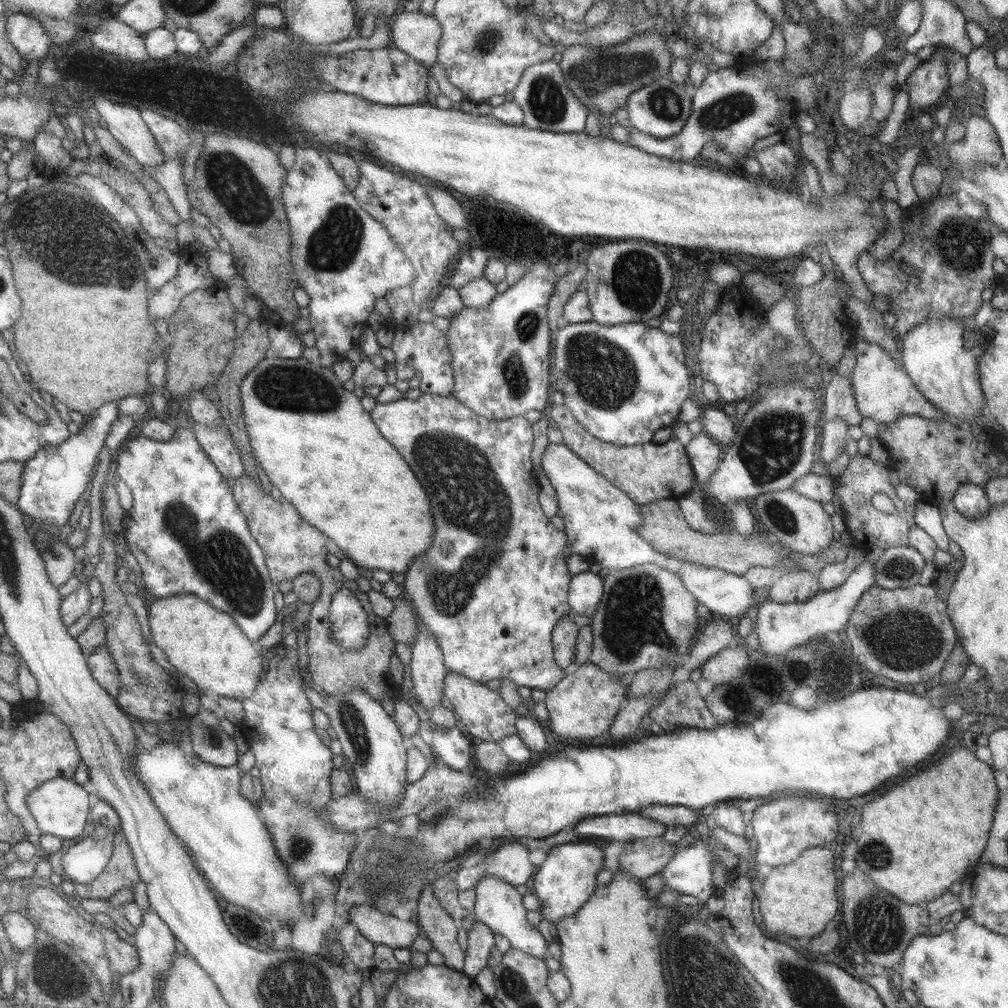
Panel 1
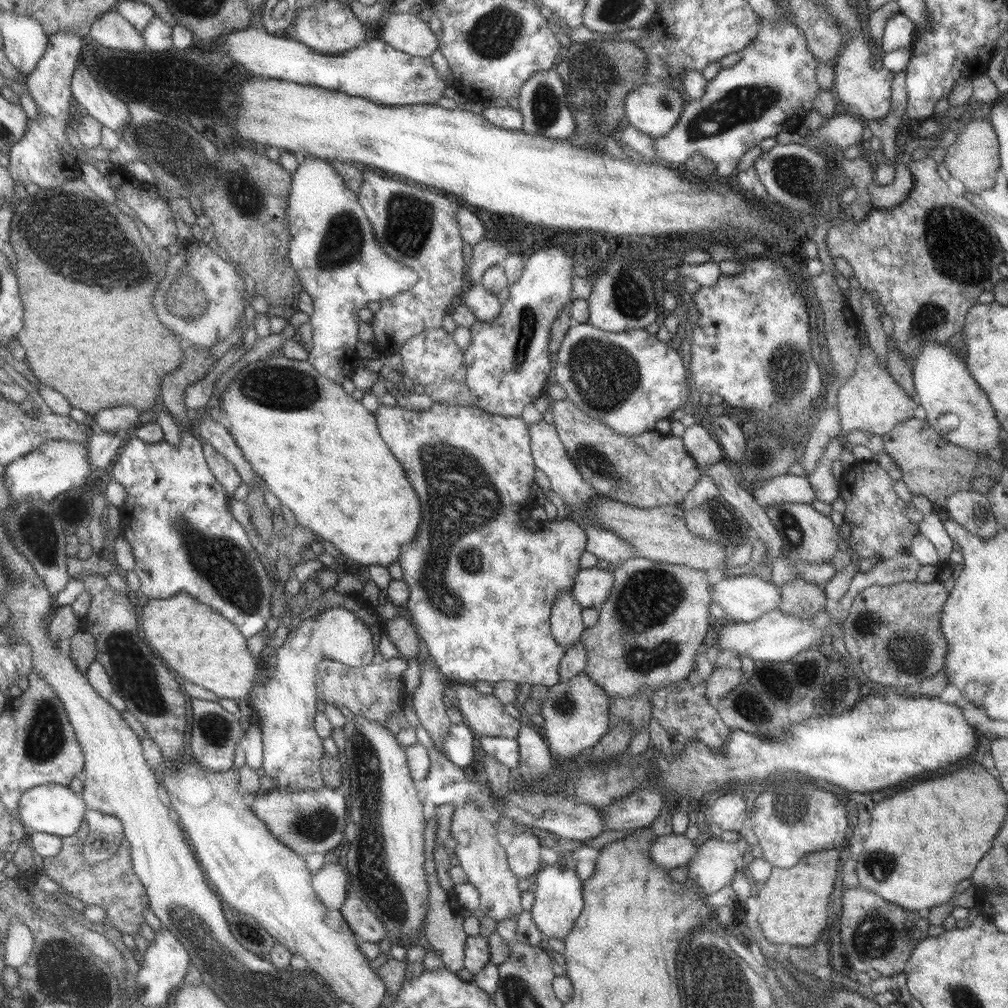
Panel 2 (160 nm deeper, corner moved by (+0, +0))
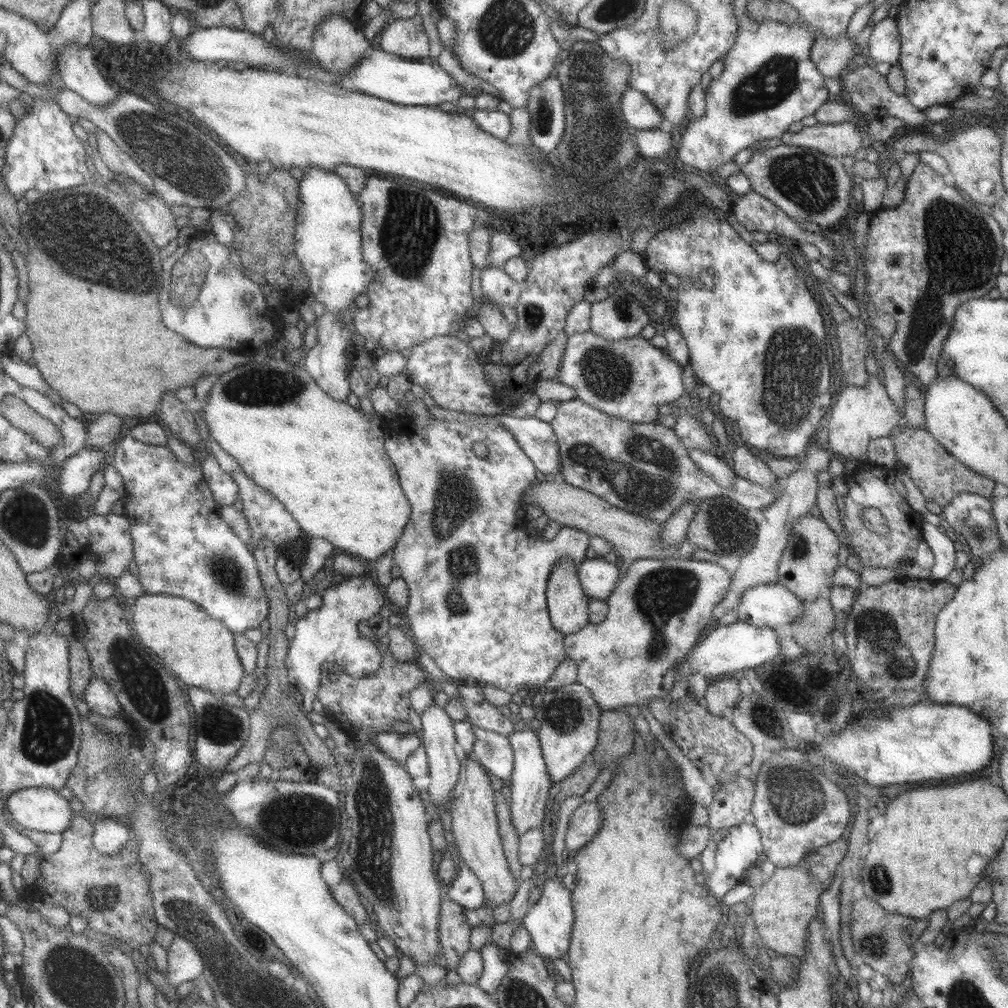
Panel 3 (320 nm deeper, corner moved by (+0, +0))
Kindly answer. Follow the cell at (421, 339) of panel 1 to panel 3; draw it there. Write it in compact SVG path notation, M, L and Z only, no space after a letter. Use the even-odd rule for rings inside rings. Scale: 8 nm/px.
M435 336L411 347L405 374L409 382L421 386L441 408L485 416L503 412L500 395L484 378L480 356L456 336Z

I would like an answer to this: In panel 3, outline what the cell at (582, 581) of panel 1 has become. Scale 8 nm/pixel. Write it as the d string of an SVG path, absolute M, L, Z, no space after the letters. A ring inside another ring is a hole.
M585 557L577 566L577 578L589 599L606 600L617 585L619 570L607 557Z

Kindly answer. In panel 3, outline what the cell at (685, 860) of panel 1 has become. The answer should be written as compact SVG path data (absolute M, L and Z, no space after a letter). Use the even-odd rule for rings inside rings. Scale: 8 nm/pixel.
M739 823L725 836L717 836L715 870L706 876L705 888L717 900L743 880L745 871L762 859L759 831L752 825Z

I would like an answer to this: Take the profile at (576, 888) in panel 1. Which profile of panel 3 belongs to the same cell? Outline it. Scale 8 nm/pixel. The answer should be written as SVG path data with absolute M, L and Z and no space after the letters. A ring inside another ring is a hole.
M553 876L545 880L538 901L530 907L520 924L531 938L531 950L534 954L551 963L568 953L573 920L575 916L571 906L570 890L563 888L561 878Z

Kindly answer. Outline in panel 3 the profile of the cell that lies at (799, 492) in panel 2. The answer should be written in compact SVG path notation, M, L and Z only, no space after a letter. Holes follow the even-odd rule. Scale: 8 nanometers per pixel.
M575 398L558 403L550 425L559 444L562 482L592 492L611 507L657 524L664 523L685 503L697 504L723 495L742 508L762 511L779 496L781 480L770 488L763 488L737 477L724 491L687 457L688 450L673 430L654 421L632 423L609 416Z

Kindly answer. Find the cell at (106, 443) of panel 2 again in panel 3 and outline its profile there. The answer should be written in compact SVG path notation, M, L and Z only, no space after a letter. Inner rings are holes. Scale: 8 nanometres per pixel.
M83 449L63 466L58 480L58 492L67 499L90 490L93 476L103 468L105 452L99 449Z

